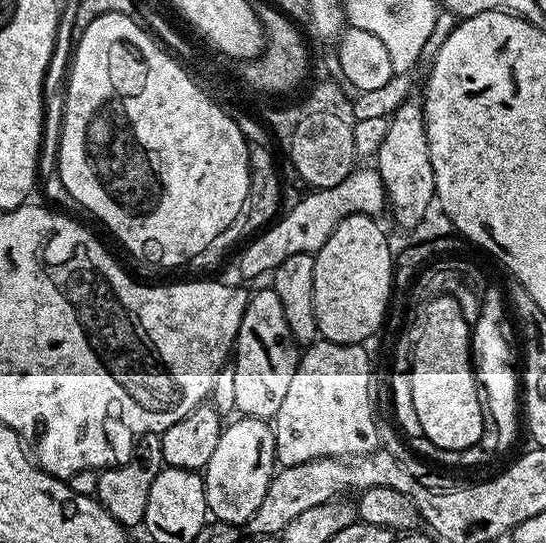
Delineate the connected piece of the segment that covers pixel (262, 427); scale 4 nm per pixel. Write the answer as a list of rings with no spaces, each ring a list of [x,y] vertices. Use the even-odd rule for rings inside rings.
[[[240,416],[238,420],[228,424],[221,439],[217,439],[217,448],[203,473],[203,482],[208,514],[224,525],[243,527],[253,511],[261,507],[261,499],[265,499],[271,478],[277,472],[277,462],[271,425],[261,417]]]

